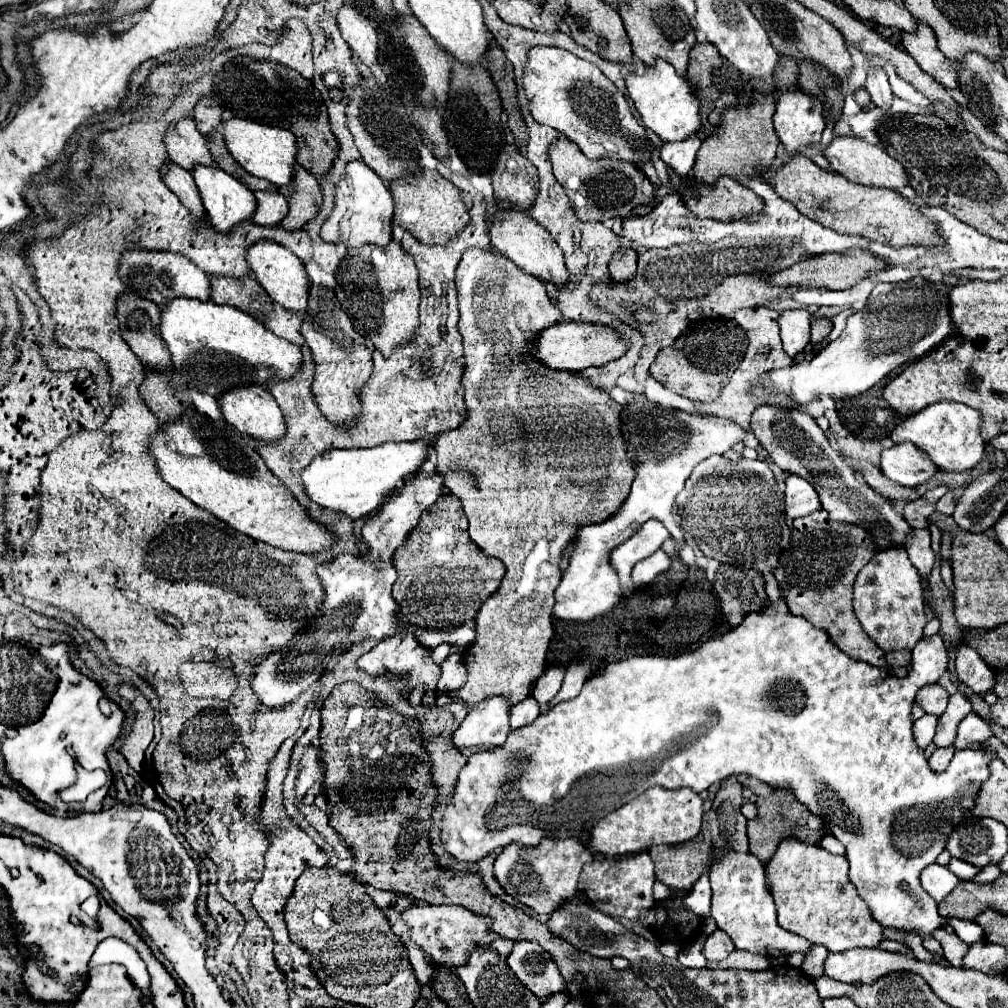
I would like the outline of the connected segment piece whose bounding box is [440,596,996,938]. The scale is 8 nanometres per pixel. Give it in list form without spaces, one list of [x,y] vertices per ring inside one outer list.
[[[780,596],[776,602],[770,602],[770,600],[768,600],[758,612],[746,614],[744,620],[742,620],[742,624],[738,624],[734,630],[728,630],[728,632],[722,634],[722,636],[710,638],[710,640],[706,640],[704,644],[696,646],[694,650],[684,650],[684,652],[676,656],[630,656],[630,658],[626,658],[626,660],[620,660],[620,662],[616,662],[616,664],[610,664],[602,674],[598,674],[598,676],[594,676],[594,678],[588,678],[588,680],[584,682],[582,692],[580,692],[576,698],[564,700],[564,702],[556,704],[552,710],[540,714],[534,722],[530,722],[530,724],[526,724],[526,726],[522,726],[522,728],[512,730],[504,746],[498,746],[498,748],[492,748],[492,750],[484,750],[484,752],[472,754],[470,760],[466,762],[466,766],[460,770],[460,776],[458,776],[458,782],[456,782],[456,790],[454,790],[452,798],[448,800],[448,804],[446,804],[446,810],[444,810],[444,816],[442,816],[442,822],[440,822],[440,842],[444,844],[444,850],[446,850],[454,860],[458,860],[458,862],[478,862],[478,860],[482,860],[482,858],[488,856],[488,854],[500,854],[500,852],[502,852],[508,844],[512,844],[512,842],[518,842],[518,844],[522,844],[522,846],[538,846],[542,838],[578,838],[582,832],[588,832],[596,822],[600,822],[606,814],[610,814],[612,810],[616,810],[616,808],[620,808],[622,804],[630,802],[632,798],[640,796],[646,788],[652,788],[652,786],[664,786],[664,788],[684,788],[684,786],[686,786],[686,788],[692,788],[694,792],[702,792],[702,790],[706,790],[708,786],[712,786],[712,784],[716,784],[716,782],[722,782],[724,778],[728,778],[728,776],[732,776],[732,774],[746,774],[746,776],[754,776],[754,778],[766,782],[766,784],[772,786],[772,788],[790,788],[790,790],[794,792],[794,796],[796,796],[812,814],[816,814],[816,816],[820,816],[820,818],[824,820],[824,824],[828,826],[828,830],[846,846],[846,858],[848,858],[848,862],[850,862],[848,878],[850,878],[850,882],[856,886],[860,898],[864,898],[864,902],[868,904],[868,908],[870,908],[870,912],[872,912],[872,918],[874,918],[882,928],[892,928],[892,930],[900,930],[900,932],[906,932],[906,934],[918,934],[920,938],[924,938],[926,934],[932,934],[936,928],[944,926],[946,922],[944,922],[944,918],[938,914],[938,908],[936,908],[934,898],[920,886],[920,872],[922,872],[928,864],[934,864],[934,862],[936,862],[938,854],[946,848],[946,840],[948,840],[950,832],[954,830],[954,826],[958,826],[958,824],[964,820],[966,812],[970,812],[972,806],[976,804],[976,796],[978,796],[980,786],[990,778],[990,762],[996,758],[996,754],[994,754],[992,750],[988,750],[988,748],[986,748],[986,750],[984,750],[984,748],[976,748],[976,750],[974,750],[974,748],[957,750],[946,770],[938,774],[938,772],[930,770],[928,760],[926,760],[926,756],[924,756],[924,750],[918,748],[918,744],[914,742],[914,734],[912,734],[912,726],[914,726],[912,704],[914,704],[916,692],[918,692],[922,686],[934,684],[934,682],[946,672],[946,668],[948,668],[948,650],[946,650],[946,646],[944,646],[940,634],[934,634],[934,636],[930,636],[930,638],[922,638],[922,640],[916,644],[916,648],[912,650],[912,666],[910,666],[910,672],[908,672],[904,678],[898,678],[898,676],[892,676],[892,674],[884,672],[882,668],[876,668],[876,666],[872,666],[872,664],[868,664],[868,662],[854,660],[854,658],[850,658],[848,654],[844,654],[844,652],[830,640],[830,636],[828,636],[826,630],[814,628],[814,626],[812,626],[806,618],[802,618],[802,616],[794,616],[794,614],[788,610],[788,606],[786,606],[786,598],[784,598],[784,596]]]

